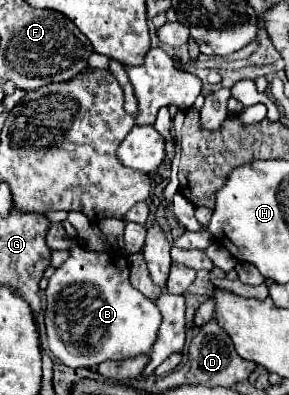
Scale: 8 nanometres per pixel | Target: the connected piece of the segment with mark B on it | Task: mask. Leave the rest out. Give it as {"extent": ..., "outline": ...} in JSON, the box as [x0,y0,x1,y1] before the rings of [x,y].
{"extent":[46,246,160,368],"outline":[[[82,246],[70,250],[70,258],[56,268],[54,276],[48,280],[46,296],[46,334],[52,354],[70,368],[96,368],[104,360],[132,358],[138,354],[150,354],[160,326],[160,310],[144,294],[140,294],[128,280],[128,262],[116,252],[92,252]]]}

